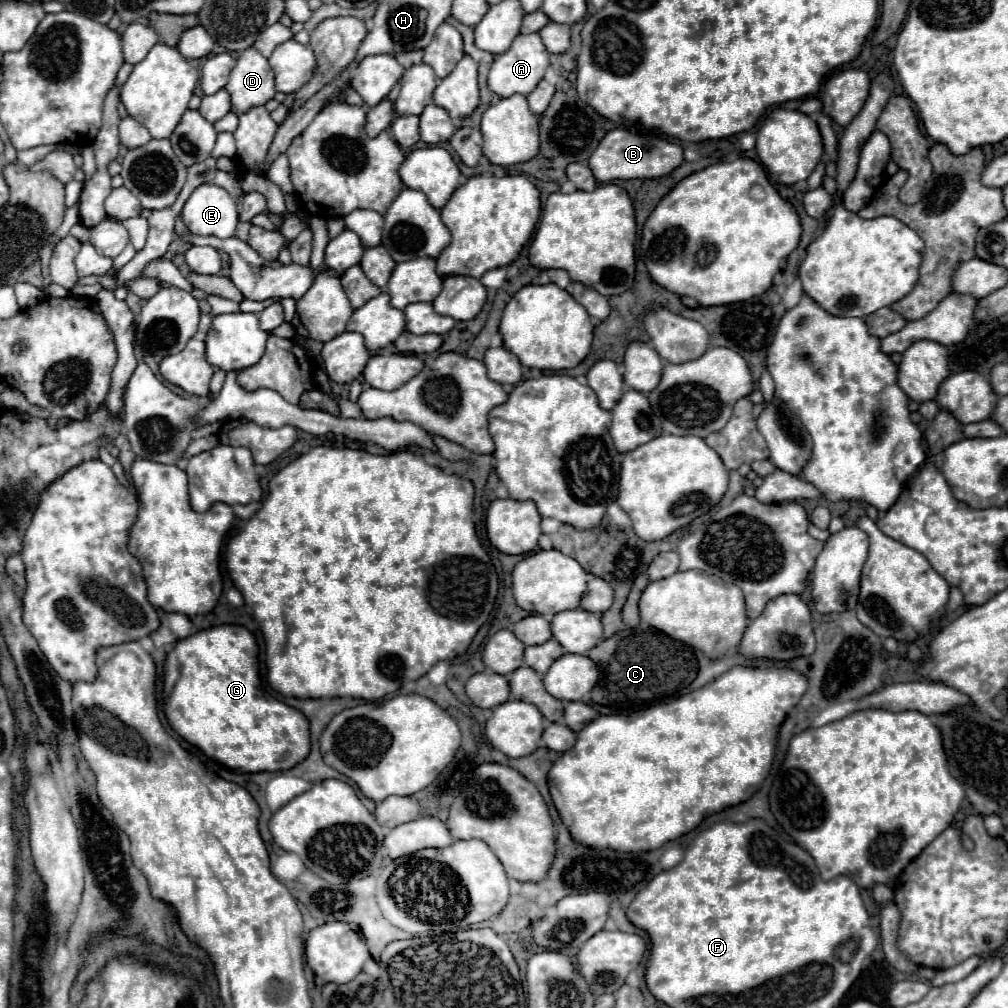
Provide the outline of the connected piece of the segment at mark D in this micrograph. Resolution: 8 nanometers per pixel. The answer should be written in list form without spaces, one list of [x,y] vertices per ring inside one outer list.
[[[253,46],[243,50],[235,68],[229,74],[225,90],[231,94],[231,110],[235,114],[267,104],[267,100],[271,100],[277,92],[269,60]]]

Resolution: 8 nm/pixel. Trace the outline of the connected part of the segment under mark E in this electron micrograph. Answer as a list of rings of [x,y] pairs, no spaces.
[[[215,184],[199,186],[181,210],[181,218],[191,234],[229,238],[237,232],[239,216],[235,200],[225,188]]]

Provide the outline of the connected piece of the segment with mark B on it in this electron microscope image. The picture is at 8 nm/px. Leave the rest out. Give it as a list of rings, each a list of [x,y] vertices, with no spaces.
[[[615,128],[605,134],[595,152],[589,158],[589,168],[599,182],[611,180],[631,180],[631,178],[661,178],[671,174],[683,162],[681,144],[669,142],[659,134],[635,134],[627,128]]]

